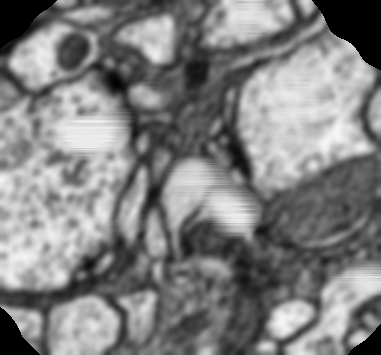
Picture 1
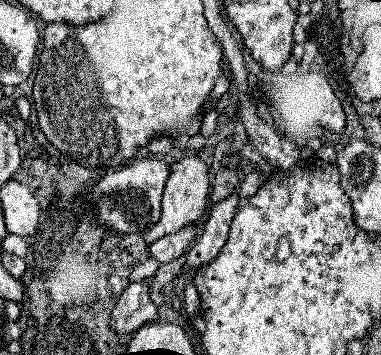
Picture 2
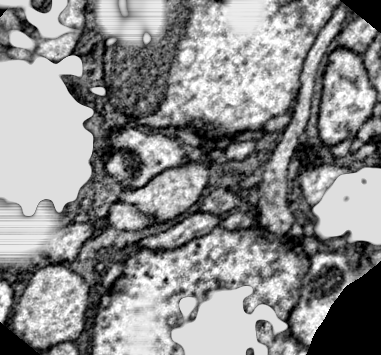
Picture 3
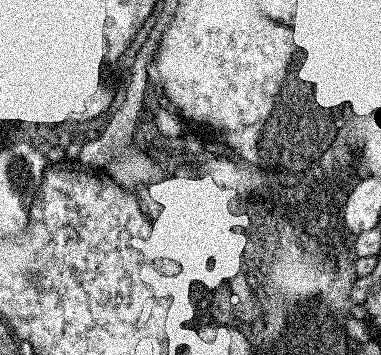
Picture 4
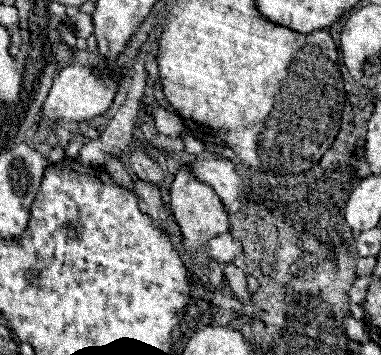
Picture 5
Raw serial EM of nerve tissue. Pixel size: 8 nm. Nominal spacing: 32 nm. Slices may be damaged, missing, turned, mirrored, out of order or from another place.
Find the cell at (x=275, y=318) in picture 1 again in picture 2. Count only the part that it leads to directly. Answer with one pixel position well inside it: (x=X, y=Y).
(x=20, y=208)

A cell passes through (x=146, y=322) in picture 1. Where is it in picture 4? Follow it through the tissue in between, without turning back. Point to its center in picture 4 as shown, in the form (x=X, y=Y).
(x=248, y=309)

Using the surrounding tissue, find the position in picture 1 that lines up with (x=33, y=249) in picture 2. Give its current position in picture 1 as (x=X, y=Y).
(x=253, y=338)

